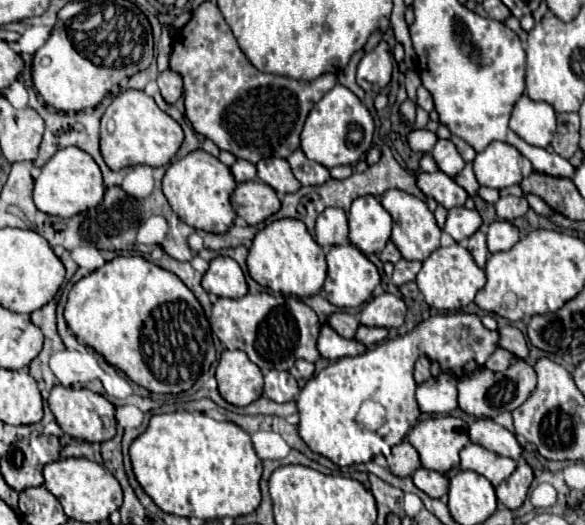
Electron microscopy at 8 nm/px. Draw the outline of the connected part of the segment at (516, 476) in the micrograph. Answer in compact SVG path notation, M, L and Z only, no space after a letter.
M524 459L518 461L518 467L516 471L496 487L496 497L498 501L508 507L508 509L518 509L522 507L524 499L526 499L526 493L528 493L528 487L532 483L534 475L532 475L532 469L528 467L528 463Z

